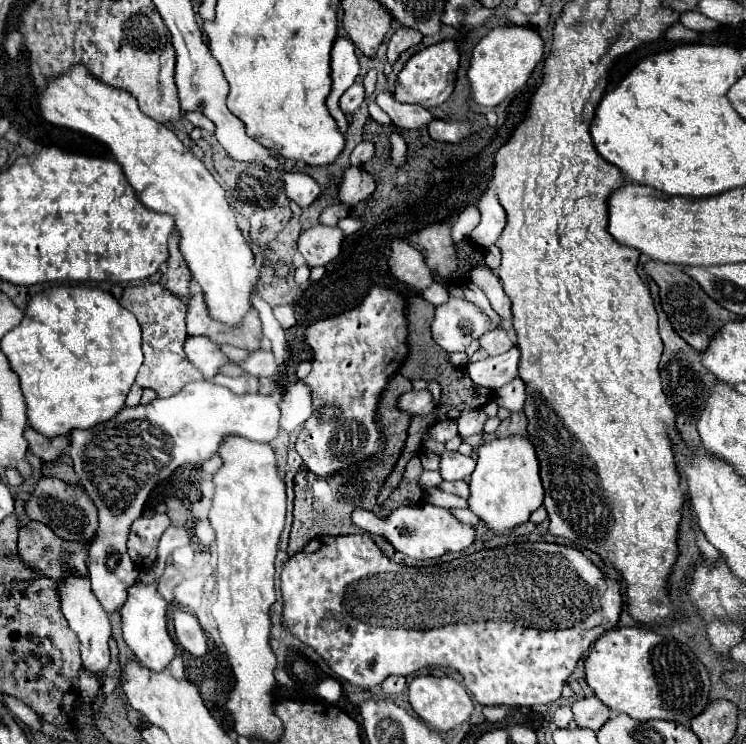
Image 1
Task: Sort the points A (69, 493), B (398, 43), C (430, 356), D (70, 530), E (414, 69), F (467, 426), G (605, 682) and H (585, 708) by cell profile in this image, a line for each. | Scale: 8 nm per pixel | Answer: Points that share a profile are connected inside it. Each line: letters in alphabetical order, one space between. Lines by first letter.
A D
B
C
E
F
G
H

